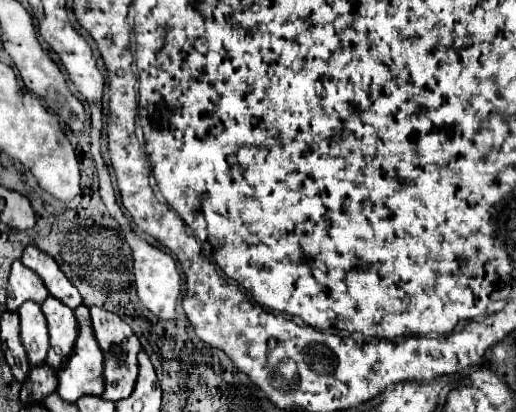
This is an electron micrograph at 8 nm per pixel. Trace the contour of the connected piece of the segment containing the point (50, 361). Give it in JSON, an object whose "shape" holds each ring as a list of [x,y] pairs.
{"shape":[[[47,297],[41,305],[47,325],[49,325],[49,337],[51,337],[51,349],[47,353],[45,363],[53,369],[59,369],[61,361],[71,353],[75,339],[77,339],[77,319],[73,315],[73,309],[63,305],[55,297]]]}

